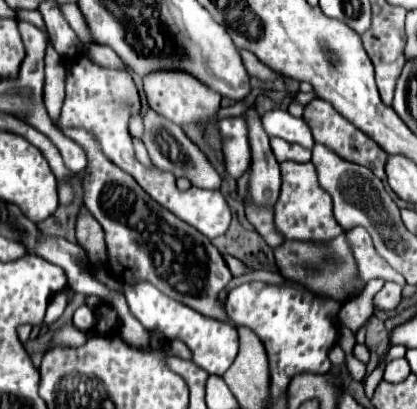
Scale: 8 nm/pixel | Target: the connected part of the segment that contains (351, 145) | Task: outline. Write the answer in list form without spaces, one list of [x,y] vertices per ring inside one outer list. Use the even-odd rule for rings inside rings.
[[[314,99],[310,105],[306,105],[306,109],[304,109],[304,121],[306,121],[308,127],[312,129],[314,141],[324,143],[324,145],[330,145],[330,149],[334,149],[338,155],[346,157],[346,161],[354,161],[354,163],[358,163],[358,165],[366,165],[368,169],[374,171],[376,177],[380,177],[382,181],[386,179],[384,163],[386,163],[388,153],[386,153],[374,139],[370,139],[364,131],[360,131],[360,129],[354,127],[348,119],[344,119],[328,101],[324,101],[324,99]]]

